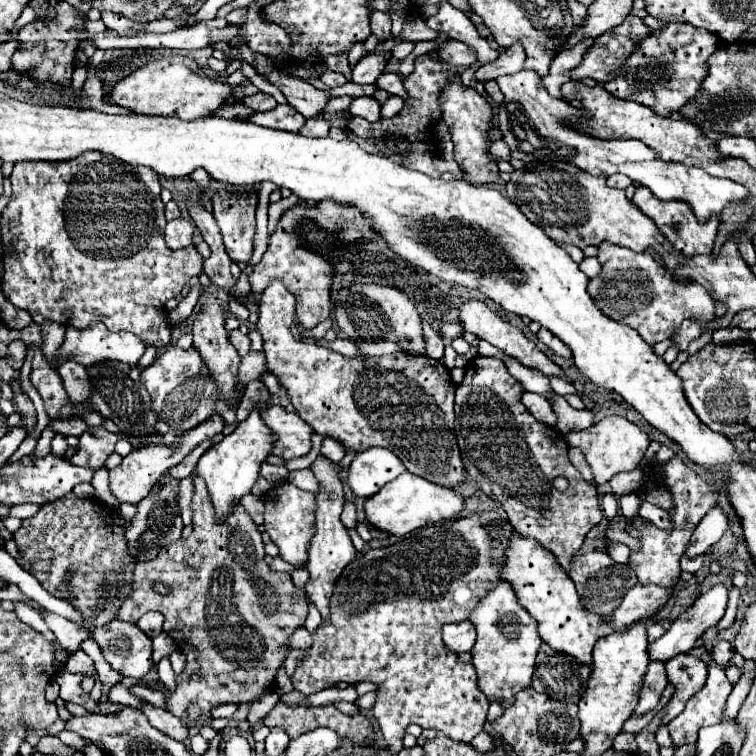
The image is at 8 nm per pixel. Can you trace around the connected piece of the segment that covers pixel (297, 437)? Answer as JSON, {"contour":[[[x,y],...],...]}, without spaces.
{"contour":[[[270,404],[262,408],[262,418],[276,436],[274,456],[278,458],[298,458],[312,450],[312,428],[296,414],[288,414],[282,406]]]}

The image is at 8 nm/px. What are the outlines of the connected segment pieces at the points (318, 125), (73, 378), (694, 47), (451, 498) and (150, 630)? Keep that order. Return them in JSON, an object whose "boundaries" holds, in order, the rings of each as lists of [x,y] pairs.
{"boundaries":[[[[310,118],[310,120],[306,120],[306,124],[300,130],[300,134],[308,136],[308,138],[324,138],[324,136],[328,136],[328,130],[330,130],[330,122],[328,120]]],[[[68,360],[62,366],[58,366],[58,372],[64,380],[64,388],[68,392],[68,398],[74,404],[84,404],[90,398],[90,378],[86,368],[82,368],[80,364]]],[[[668,24],[644,38],[626,60],[620,76],[606,82],[604,88],[616,98],[652,108],[658,116],[670,116],[670,112],[680,110],[680,106],[684,106],[698,92],[708,72],[706,60],[718,50],[718,46],[720,40],[704,28],[694,28],[692,24]]],[[[404,472],[396,480],[388,482],[378,494],[368,498],[364,502],[364,512],[370,526],[394,536],[404,536],[426,524],[436,524],[448,520],[450,516],[456,516],[462,510],[462,506],[464,506],[464,498],[458,490],[448,490],[420,476]]],[[[148,612],[144,614],[138,622],[142,632],[146,632],[150,638],[156,638],[162,632],[162,624],[164,624],[164,616],[160,612]]]]}

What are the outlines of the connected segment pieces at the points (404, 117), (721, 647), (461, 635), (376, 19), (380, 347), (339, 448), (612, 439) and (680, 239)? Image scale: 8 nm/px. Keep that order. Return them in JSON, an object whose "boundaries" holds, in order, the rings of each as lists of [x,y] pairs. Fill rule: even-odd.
{"boundaries":[[[[436,52],[418,56],[414,62],[414,72],[402,80],[404,90],[406,90],[406,106],[394,118],[378,120],[376,124],[370,124],[360,116],[350,116],[348,130],[350,130],[350,134],[360,136],[360,138],[376,138],[376,140],[384,142],[388,148],[392,144],[396,148],[396,154],[402,156],[402,166],[406,166],[406,168],[416,168],[428,176],[442,176],[444,172],[448,172],[448,168],[446,168],[448,160],[436,156],[432,142],[416,142],[416,140],[432,134],[434,124],[442,118],[438,98],[440,98],[444,86],[448,82],[456,82],[456,80],[458,80],[458,76],[452,74],[448,68],[444,68],[444,64],[440,64],[440,60],[436,60]]],[[[720,640],[714,644],[714,650],[712,650],[712,660],[720,666],[720,668],[728,668],[732,666],[732,656],[734,656],[734,648],[730,642],[726,640]]],[[[462,620],[462,622],[454,622],[454,624],[446,624],[442,628],[442,638],[446,648],[450,648],[452,652],[470,652],[474,642],[476,642],[476,628],[472,626],[470,620]]],[[[370,10],[370,28],[372,28],[372,34],[378,38],[380,44],[392,38],[390,26],[392,26],[392,20],[390,20],[390,14],[388,12]]],[[[364,342],[358,346],[358,350],[364,354],[364,356],[382,356],[382,354],[392,354],[392,352],[398,352],[400,350],[400,344],[394,344],[394,342]]],[[[324,438],[324,442],[322,442],[322,454],[328,456],[334,464],[338,464],[344,458],[346,452],[344,452],[344,446],[340,442],[330,440],[330,438]]],[[[606,416],[602,422],[598,422],[592,428],[566,434],[566,440],[568,440],[568,446],[580,448],[584,452],[584,456],[592,468],[592,478],[594,478],[596,486],[610,482],[612,476],[618,472],[628,472],[628,470],[638,468],[640,460],[650,444],[646,432],[642,432],[636,424],[632,424],[620,416]]],[[[638,186],[636,194],[632,198],[632,202],[646,214],[650,216],[658,230],[664,234],[666,240],[672,242],[674,250],[680,252],[682,256],[696,256],[696,254],[710,254],[712,252],[712,244],[716,238],[716,228],[718,228],[718,220],[716,216],[712,216],[712,220],[708,220],[708,224],[700,224],[696,220],[696,216],[692,216],[692,208],[688,208],[688,204],[680,204],[680,200],[656,200],[656,196],[652,196],[652,192],[648,192],[648,188]]]]}

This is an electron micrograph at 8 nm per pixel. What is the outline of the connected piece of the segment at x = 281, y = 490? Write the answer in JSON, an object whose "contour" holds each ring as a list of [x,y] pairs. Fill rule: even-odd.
{"contour":[[[290,482],[276,486],[276,498],[274,490],[266,494],[266,512],[264,512],[266,532],[270,534],[272,542],[280,548],[282,560],[286,560],[296,568],[304,568],[308,562],[308,540],[312,540],[312,508],[316,508],[316,494],[304,492]]]}

